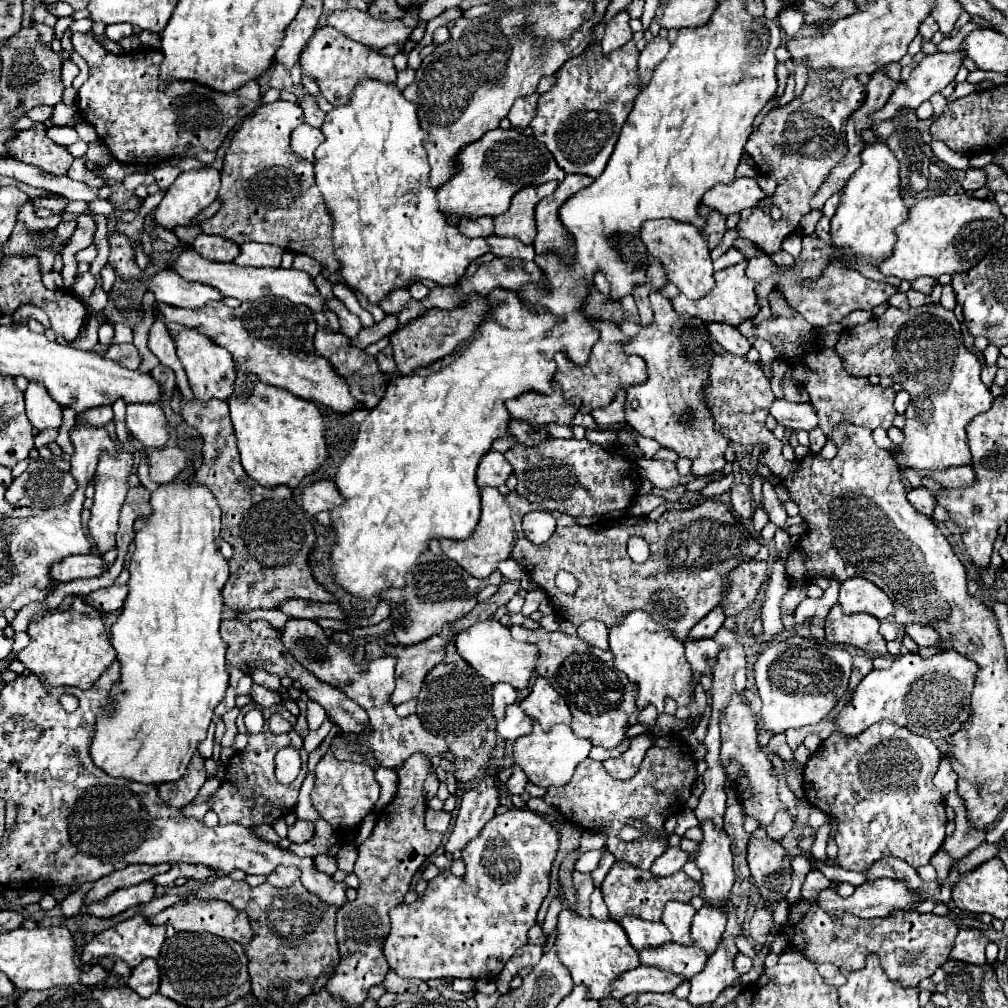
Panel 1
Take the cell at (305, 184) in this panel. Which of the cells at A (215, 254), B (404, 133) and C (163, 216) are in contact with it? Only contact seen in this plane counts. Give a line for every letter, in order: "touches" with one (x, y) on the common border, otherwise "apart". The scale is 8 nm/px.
A: touches (220, 236)
B: touches (332, 224)
C: touches (220, 183)

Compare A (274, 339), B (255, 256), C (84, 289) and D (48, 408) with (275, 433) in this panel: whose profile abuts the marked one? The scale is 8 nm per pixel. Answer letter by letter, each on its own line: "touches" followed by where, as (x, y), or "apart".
A: touches (277, 386)
B: apart
C: apart
D: apart

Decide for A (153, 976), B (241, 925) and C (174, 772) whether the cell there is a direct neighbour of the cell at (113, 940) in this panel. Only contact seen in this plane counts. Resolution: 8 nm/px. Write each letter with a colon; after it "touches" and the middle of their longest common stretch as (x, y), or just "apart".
A: touches (143, 960)
B: touches (154, 924)
C: apart

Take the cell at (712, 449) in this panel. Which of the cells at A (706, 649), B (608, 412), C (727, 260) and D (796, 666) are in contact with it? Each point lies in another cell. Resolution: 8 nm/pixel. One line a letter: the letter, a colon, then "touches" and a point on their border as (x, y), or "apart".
A: apart
B: touches (624, 404)
C: apart
D: apart

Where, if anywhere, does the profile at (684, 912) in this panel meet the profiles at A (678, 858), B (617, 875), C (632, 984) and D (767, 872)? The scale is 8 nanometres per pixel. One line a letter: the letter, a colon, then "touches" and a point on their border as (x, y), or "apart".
A: apart
B: touches (668, 902)
C: apart
D: apart

